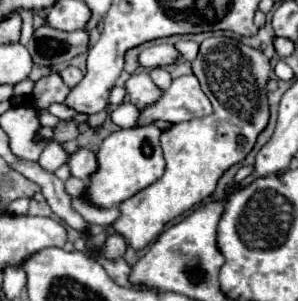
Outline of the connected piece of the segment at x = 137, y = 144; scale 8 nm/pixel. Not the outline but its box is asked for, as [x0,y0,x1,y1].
[88,125,166,207]

